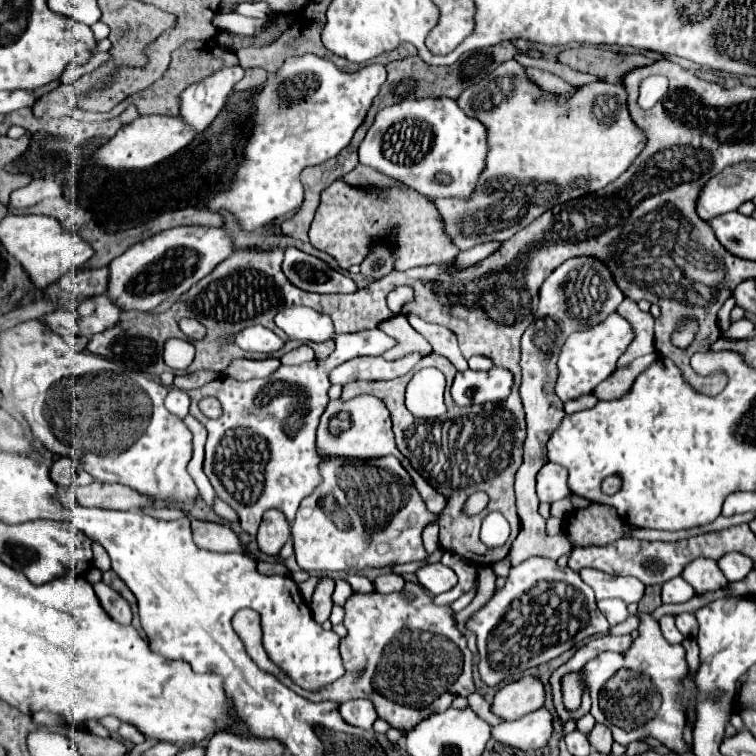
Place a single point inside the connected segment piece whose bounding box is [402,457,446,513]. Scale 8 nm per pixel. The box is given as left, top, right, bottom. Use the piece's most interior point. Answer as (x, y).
(434, 501)

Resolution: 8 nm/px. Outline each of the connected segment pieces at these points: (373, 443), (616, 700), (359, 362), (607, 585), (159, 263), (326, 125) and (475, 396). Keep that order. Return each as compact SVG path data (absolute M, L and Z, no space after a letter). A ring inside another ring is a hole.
M358 395L348 401L330 401L318 425L316 449L320 455L344 455L344 457L382 457L394 455L398 457L398 449L394 443L392 421L386 405L374 395Z
M640 613L638 637L632 641L630 649L622 653L600 653L596 659L588 661L584 671L592 697L590 713L596 723L604 723L612 729L616 743L628 745L632 741L654 737L678 755L686 753L682 739L682 729L686 725L686 713L682 707L682 679L688 675L686 651L682 645L670 645L664 641L658 621L648 613ZM656 689L662 697L658 713Z
M410 353L396 361L386 361L382 357L356 357L338 365L330 373L330 381L346 385L354 379L364 379L364 381L394 379L394 377L406 375L420 359L422 359L420 353Z
M598 569L578 571L582 581L594 589L596 601L602 599L622 599L624 603L638 603L644 597L646 585L636 577L616 577Z
M182 225L156 233L110 261L108 293L122 311L154 311L162 301L178 299L198 279L206 277L220 261L234 253L234 239L226 227Z
M302 55L286 61L280 73L268 79L262 85L262 91L252 97L256 115L254 115L254 133L244 149L246 163L242 163L236 169L236 179L230 185L230 189L210 199L206 207L214 211L226 207L230 213L238 217L238 221L246 231L254 231L264 223L270 223L272 219L282 217L292 209L296 209L304 199L304 189L298 179L300 171L308 165L318 165L330 157L336 157L352 141L354 131L364 123L364 117L384 81L386 81L386 69L384 65L378 63L366 65L354 73L344 73L332 61L320 59L316 55Z
M492 367L488 371L467 369L456 373L450 393L456 407L484 405L504 401L512 391L512 383L514 375L504 367Z

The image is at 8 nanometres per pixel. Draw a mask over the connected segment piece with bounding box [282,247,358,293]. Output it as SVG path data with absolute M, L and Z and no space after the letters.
M286 247L284 263L282 263L284 275L294 283L296 287L312 293L356 293L358 285L332 269L322 259L308 255L296 247Z

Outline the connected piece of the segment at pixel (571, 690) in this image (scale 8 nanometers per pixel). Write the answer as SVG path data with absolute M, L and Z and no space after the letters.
M566 675L562 681L564 689L564 705L568 709L576 709L580 703L580 675Z

